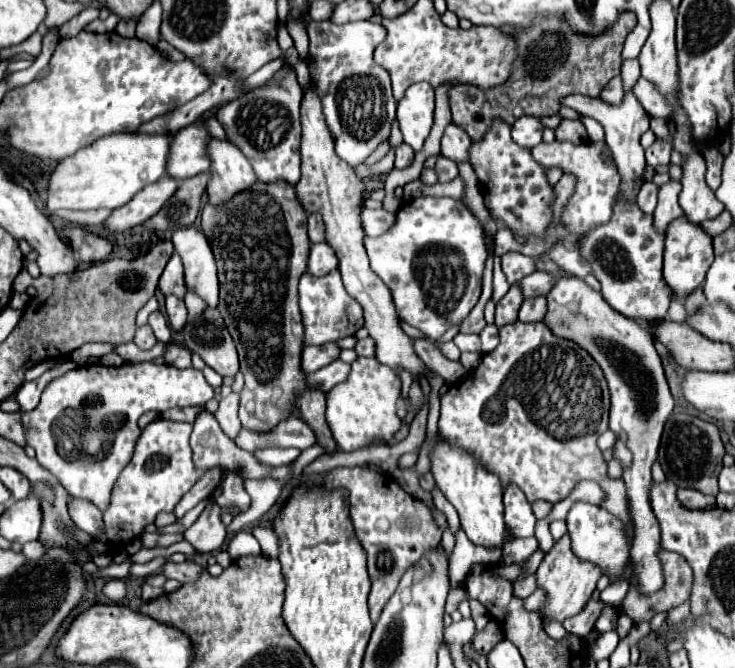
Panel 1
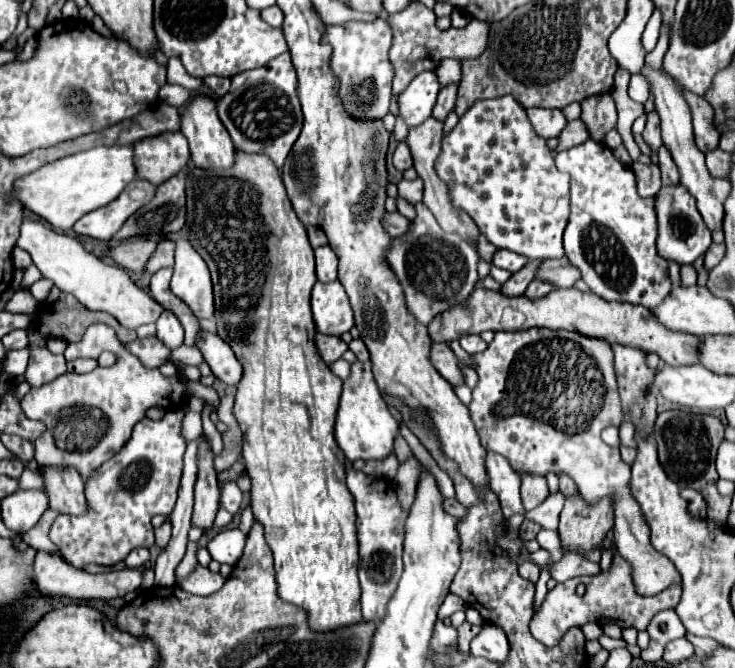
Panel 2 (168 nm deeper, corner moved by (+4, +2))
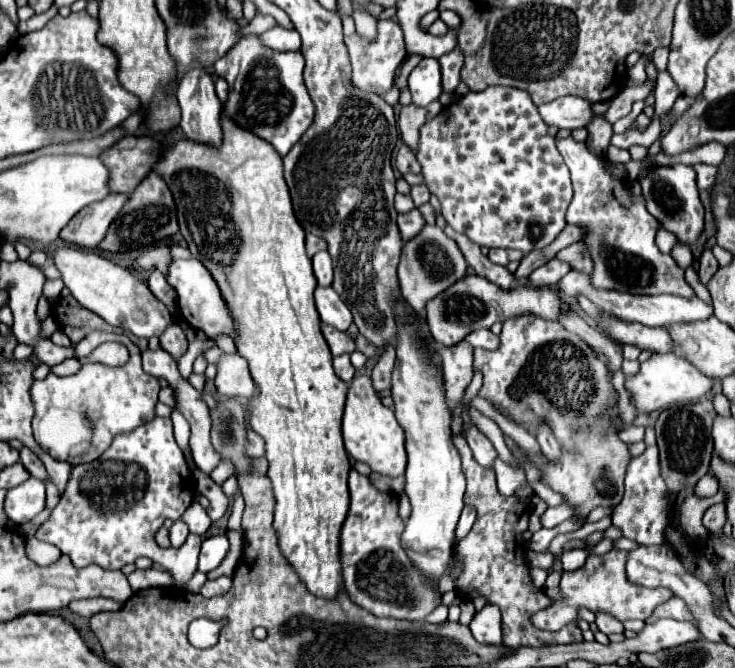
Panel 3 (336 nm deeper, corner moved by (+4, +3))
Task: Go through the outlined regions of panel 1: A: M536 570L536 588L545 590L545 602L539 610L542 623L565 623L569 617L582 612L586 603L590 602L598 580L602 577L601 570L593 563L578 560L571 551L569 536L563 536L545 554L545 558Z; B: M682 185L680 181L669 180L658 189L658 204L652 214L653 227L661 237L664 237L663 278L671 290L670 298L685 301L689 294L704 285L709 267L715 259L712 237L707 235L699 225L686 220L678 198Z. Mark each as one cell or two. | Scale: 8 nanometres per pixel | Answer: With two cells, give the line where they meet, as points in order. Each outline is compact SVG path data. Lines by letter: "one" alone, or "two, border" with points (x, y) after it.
A: one
B: two, border (683, 216), (678, 217), (668, 226), (664, 237)

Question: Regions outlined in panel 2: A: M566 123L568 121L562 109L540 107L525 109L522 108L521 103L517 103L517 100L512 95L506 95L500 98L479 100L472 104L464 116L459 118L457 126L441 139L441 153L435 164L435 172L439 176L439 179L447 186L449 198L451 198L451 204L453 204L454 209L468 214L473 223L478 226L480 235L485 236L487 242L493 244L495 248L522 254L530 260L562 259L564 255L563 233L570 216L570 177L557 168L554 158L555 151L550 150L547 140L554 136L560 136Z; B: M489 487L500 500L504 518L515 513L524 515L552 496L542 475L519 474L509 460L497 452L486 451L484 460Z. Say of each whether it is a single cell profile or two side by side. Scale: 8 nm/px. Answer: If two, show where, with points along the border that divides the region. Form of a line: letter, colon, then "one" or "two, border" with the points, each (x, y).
A: two, border (526, 109), (526, 115), (533, 129), (547, 139)
B: two, border (521, 474), (519, 493), (525, 510)

